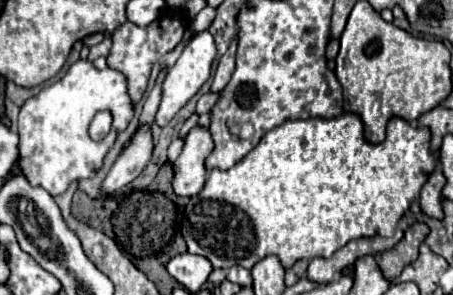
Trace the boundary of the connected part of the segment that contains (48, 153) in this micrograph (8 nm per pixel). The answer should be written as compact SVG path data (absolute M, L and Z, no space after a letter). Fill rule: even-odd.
M76 61L74 65L70 65L68 73L60 81L44 87L38 95L30 97L20 109L20 117L18 117L20 161L18 163L20 163L22 173L26 175L28 183L32 187L42 187L52 197L56 197L56 195L62 195L70 187L72 181L94 177L100 171L108 149L114 145L116 135L120 131L124 131L128 121L132 119L132 109L134 109L134 105L126 93L126 77L120 71L108 69L108 67L100 71L90 61ZM96 111L112 113L112 129L102 141L92 141L88 135L88 127L90 127L90 121L94 119Z

